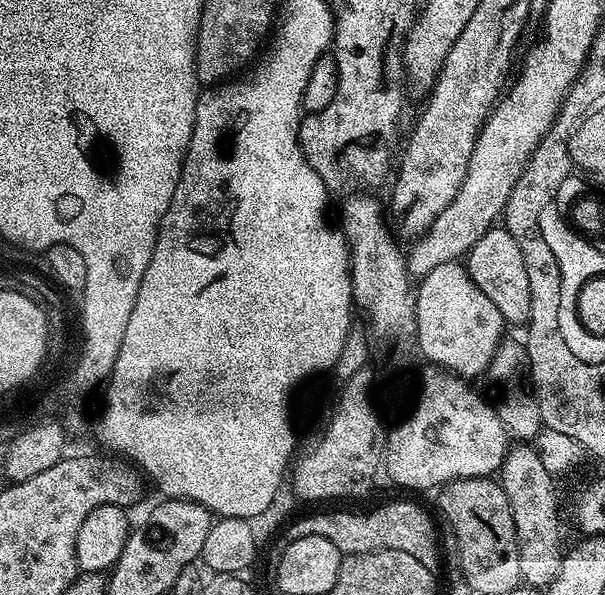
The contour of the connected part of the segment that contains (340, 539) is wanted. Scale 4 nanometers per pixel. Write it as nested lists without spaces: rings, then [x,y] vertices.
[[[396,500],[393,504],[384,504],[381,508],[376,508],[373,512],[360,512],[355,516],[352,512],[316,512],[313,516],[304,516],[301,520],[296,520],[284,532],[282,538],[284,544],[294,542],[298,538],[307,536],[317,536],[318,538],[330,538],[334,546],[342,554],[353,556],[354,554],[366,554],[367,552],[377,552],[378,550],[395,550],[404,548],[404,552],[416,552],[424,564],[432,564],[432,547],[438,544],[436,532],[432,529],[432,520],[416,504],[411,504],[408,500]]]

